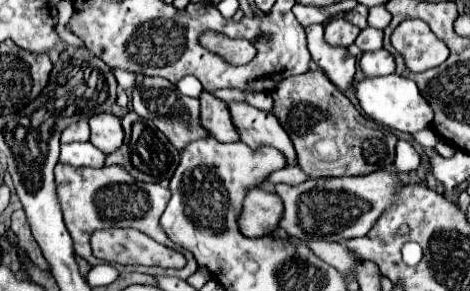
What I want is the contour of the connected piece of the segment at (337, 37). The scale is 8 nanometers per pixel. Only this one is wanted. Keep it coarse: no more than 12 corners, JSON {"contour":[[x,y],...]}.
{"contour":[[343,17],[325,25],[331,45],[349,47],[359,27]]}

